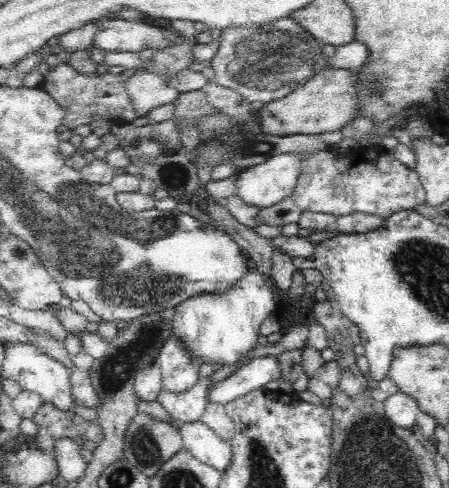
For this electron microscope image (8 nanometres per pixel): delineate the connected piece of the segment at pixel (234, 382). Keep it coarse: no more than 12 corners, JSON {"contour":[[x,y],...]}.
{"contour":[[276,356],[253,357],[213,385],[207,398],[224,405],[275,386]]}

